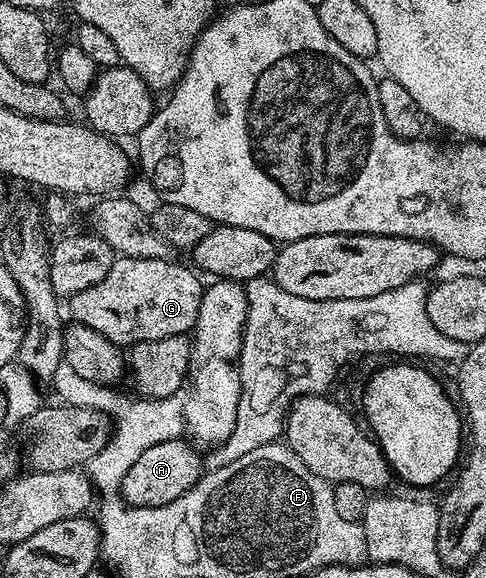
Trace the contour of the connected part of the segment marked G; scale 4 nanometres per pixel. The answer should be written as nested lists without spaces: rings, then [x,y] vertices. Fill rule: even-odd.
[[[117,256],[102,283],[78,291],[78,295],[67,302],[67,312],[68,309],[72,312],[71,320],[77,325],[94,327],[98,335],[106,335],[106,339],[121,347],[131,347],[140,341],[166,339],[170,335],[182,337],[191,334],[196,328],[205,286],[200,285],[191,268],[188,270],[172,260]]]

